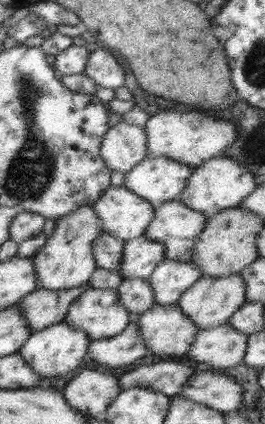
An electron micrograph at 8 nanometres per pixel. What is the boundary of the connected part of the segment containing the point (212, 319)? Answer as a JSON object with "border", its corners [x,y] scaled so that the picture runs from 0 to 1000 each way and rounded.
{"border":[[[902,644],[853,653],[758,653],[687,689],[660,715],[743,771],[792,776],[857,762],[864,745],[925,715],[925,663]]]}

